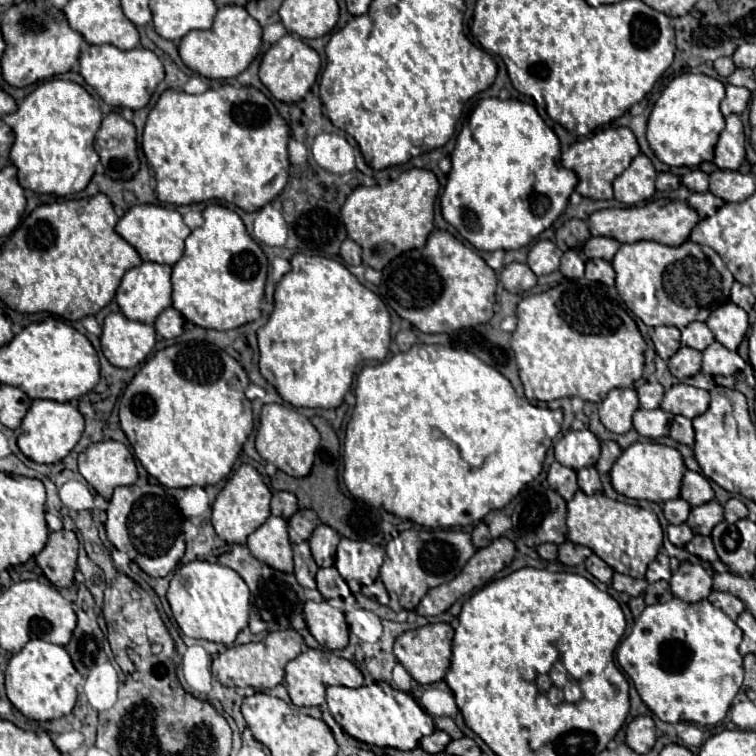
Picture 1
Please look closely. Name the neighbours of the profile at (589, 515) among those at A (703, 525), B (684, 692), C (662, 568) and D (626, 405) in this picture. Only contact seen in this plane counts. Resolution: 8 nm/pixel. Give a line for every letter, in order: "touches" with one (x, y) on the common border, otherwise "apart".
A: apart
B: apart
C: touches (651, 562)
D: apart

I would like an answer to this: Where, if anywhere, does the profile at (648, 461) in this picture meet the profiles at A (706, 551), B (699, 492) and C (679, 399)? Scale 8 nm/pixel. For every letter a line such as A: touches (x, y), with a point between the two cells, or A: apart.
A: apart
B: touches (681, 482)
C: apart

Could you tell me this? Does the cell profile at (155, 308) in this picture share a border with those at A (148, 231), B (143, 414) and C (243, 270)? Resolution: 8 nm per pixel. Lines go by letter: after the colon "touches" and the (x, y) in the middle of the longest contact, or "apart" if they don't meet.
A: touches (158, 262)
B: apart
C: touches (171, 285)

